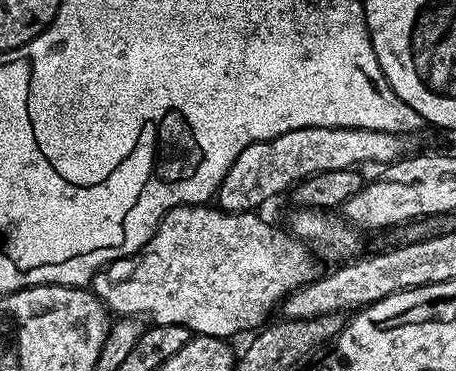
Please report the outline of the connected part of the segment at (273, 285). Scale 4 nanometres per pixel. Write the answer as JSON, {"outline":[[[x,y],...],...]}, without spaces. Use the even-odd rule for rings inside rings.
{"outline":[[[209,203],[175,207],[171,211],[167,211],[167,215],[163,215],[163,219],[157,224],[157,229],[153,232],[152,239],[141,248],[141,252],[134,253],[132,257],[125,257],[121,261],[113,261],[99,269],[91,282],[91,291],[104,303],[110,314],[122,317],[142,317],[148,319],[154,325],[186,325],[190,334],[193,335],[233,339],[236,333],[241,333],[244,329],[254,328],[253,330],[256,330],[270,320],[269,312],[276,305],[278,308],[284,302],[286,295],[293,293],[299,287],[309,285],[319,276],[319,268],[317,269],[318,258],[304,241],[294,237],[292,233],[284,228],[281,228],[282,230],[276,229],[271,222],[264,221],[263,218],[257,216],[261,215],[253,211],[248,213],[227,213],[224,209],[214,207]]]}

